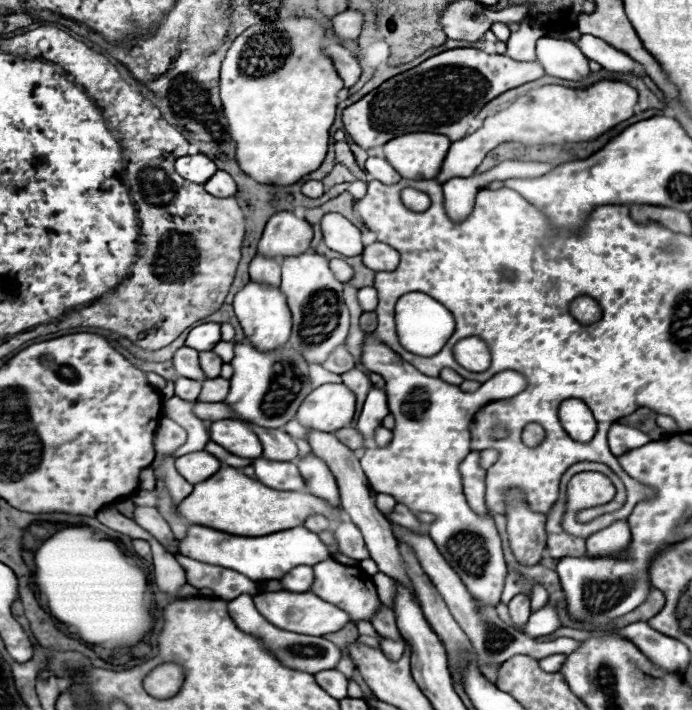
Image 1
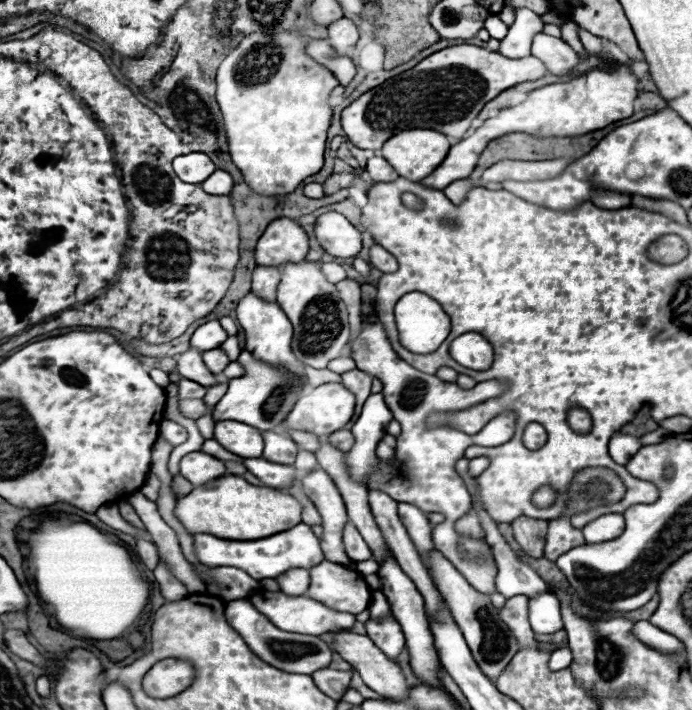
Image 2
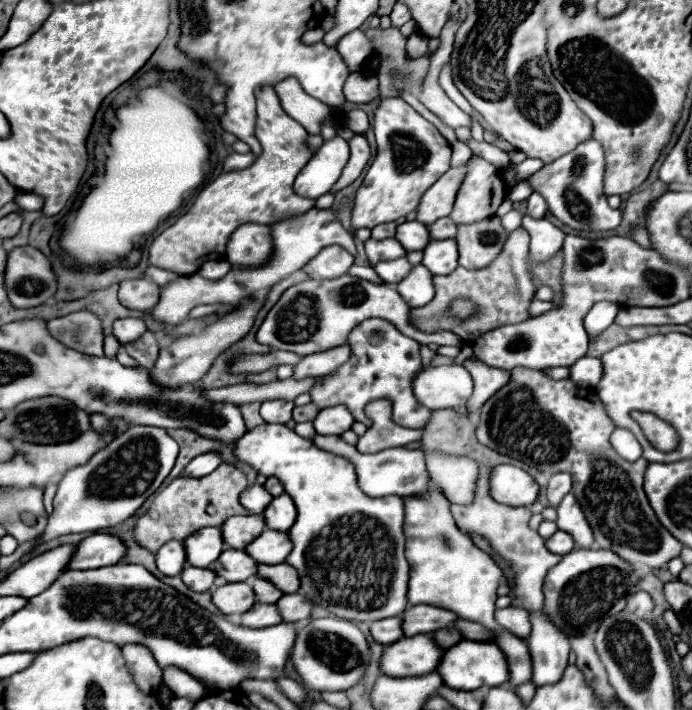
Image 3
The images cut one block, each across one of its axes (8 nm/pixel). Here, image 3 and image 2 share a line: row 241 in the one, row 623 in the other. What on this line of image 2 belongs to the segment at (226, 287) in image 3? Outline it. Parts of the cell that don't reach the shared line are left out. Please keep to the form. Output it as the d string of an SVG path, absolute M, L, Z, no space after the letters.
M260 590L256 594L250 596L250 602L258 608L258 612L262 612L272 624L276 624L278 628L286 628L286 632L308 632L308 636L320 636L326 632L334 632L334 630L346 630L352 628L352 624L356 622L356 618L348 612L338 612L314 598L308 596L286 596L282 592L266 592Z

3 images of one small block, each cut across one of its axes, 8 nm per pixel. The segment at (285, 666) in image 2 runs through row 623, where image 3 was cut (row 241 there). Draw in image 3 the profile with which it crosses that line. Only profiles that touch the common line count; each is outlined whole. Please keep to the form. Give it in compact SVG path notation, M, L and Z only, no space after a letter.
M254 222L238 226L226 246L226 260L234 266L258 266L272 254L270 228Z

